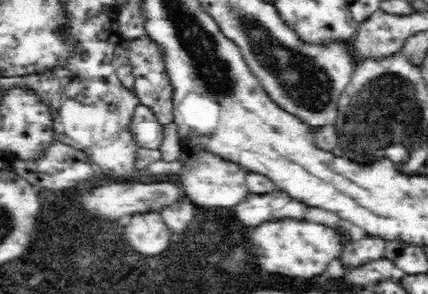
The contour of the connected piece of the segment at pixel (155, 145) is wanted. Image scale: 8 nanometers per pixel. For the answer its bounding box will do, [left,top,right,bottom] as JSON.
[132,104,164,150]

